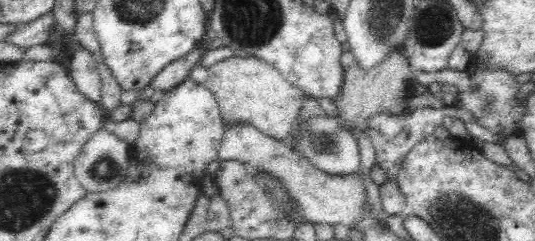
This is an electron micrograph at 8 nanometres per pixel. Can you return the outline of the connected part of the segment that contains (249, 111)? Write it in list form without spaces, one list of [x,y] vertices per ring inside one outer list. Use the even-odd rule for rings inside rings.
[[[233,56],[212,65],[208,69],[208,79],[205,81],[204,86],[216,98],[221,120],[225,125],[251,125],[254,129],[276,140],[283,140],[291,136],[299,109],[306,98],[301,89],[288,82],[272,65],[256,57]]]

